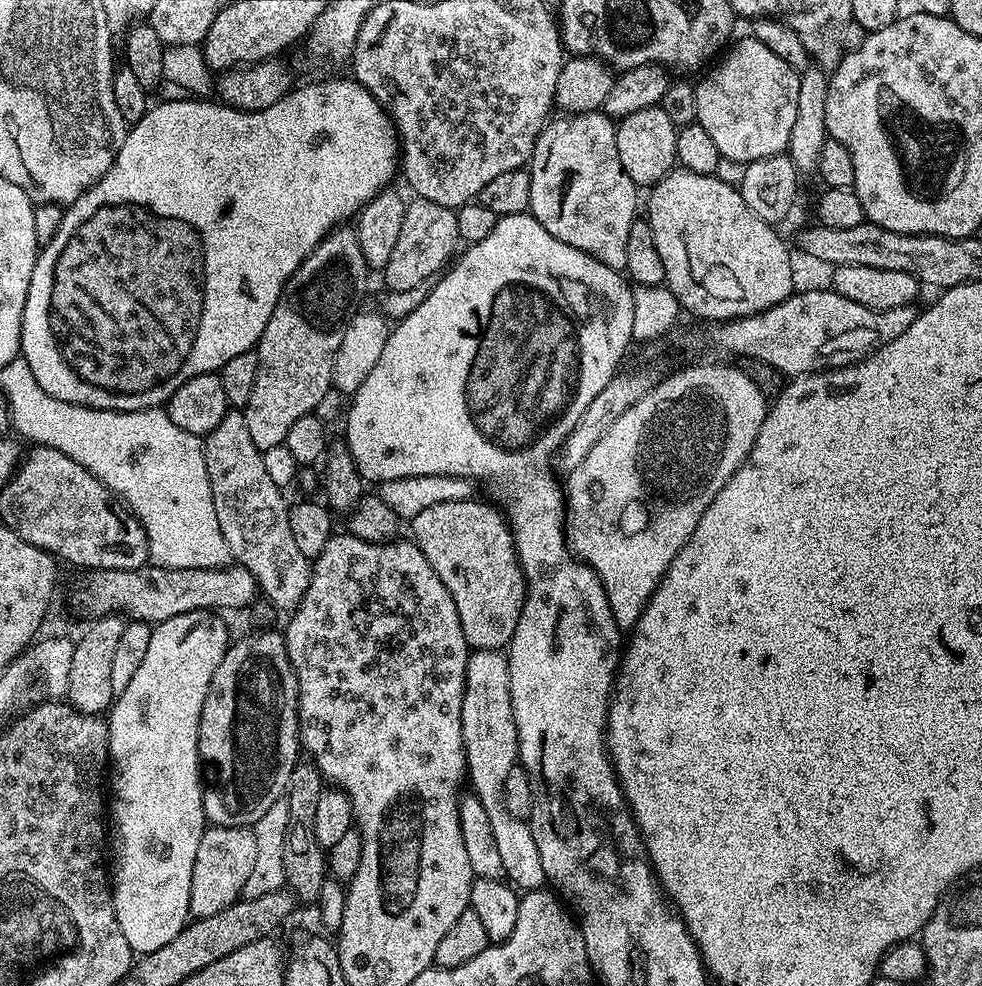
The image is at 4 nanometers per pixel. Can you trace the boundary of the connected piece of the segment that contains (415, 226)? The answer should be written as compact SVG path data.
M413 199L406 210L406 218L402 220L402 234L398 234L394 254L390 254L390 262L382 270L382 276L392 292L410 291L427 279L439 277L457 255L461 244L458 218L453 209L438 206L438 202Z

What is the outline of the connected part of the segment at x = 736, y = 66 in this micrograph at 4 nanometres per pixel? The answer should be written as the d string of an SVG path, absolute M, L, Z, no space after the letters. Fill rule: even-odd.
M745 38L740 40L712 69L704 81L696 84L696 97L698 98L698 114L696 123L710 134L714 146L718 146L721 157L725 161L733 160L739 166L753 164L755 160L779 156L787 149L790 142L791 130L798 115L798 86L800 77L798 73L778 54L774 54L762 42Z

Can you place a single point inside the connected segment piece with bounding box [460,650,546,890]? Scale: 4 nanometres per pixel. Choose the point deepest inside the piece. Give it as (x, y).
(491, 750)

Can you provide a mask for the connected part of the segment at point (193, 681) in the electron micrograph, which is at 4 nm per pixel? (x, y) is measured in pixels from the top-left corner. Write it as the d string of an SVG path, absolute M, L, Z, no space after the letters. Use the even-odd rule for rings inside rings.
M205 610L203 612L191 612L190 614L178 614L174 618L166 618L155 625L150 638L150 646L147 648L142 662L138 665L134 678L130 678L130 686L126 686L126 690L122 690L113 699L110 711L106 716L108 722L108 755L110 757L110 792L116 795L113 800L112 797L110 800L110 844L112 840L112 852L116 855L116 865L110 868L110 891L118 926L122 930L126 942L132 947L133 953L136 954L154 952L174 942L174 938L178 936L190 920L188 911L190 878L194 872L194 858L198 854L198 842L202 842L202 834L206 827L202 769L200 767L200 755L198 754L198 726L202 718L202 706L206 702L206 694L210 690L210 682L214 678L214 670L218 670L230 643L228 628L224 625L224 620L220 616L223 615L212 610Z

